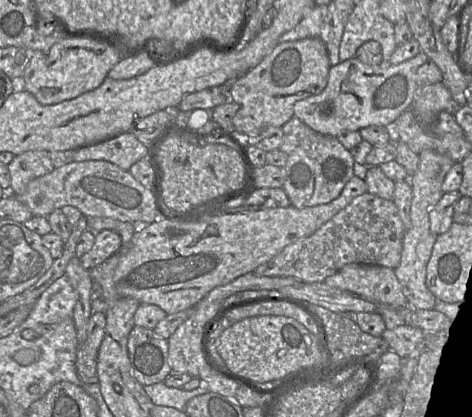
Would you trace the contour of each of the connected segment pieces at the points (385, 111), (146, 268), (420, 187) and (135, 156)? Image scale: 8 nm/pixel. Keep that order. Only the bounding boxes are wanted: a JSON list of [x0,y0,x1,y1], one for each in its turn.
[[294,51,428,137],[89,175,367,315],[394,149,455,310],[73,131,146,171]]

